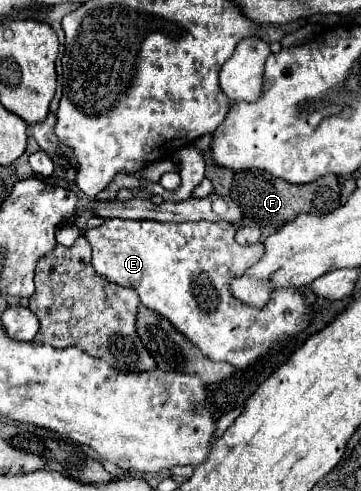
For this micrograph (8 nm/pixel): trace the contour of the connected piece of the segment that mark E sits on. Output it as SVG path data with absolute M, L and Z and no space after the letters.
M105 219L99 227L85 231L85 237L93 247L93 267L99 275L117 285L133 287L145 307L167 317L189 341L203 351L203 355L211 357L213 361L227 361L237 369L247 369L263 355L277 349L283 341L295 339L297 333L305 331L311 309L305 305L303 295L295 287L275 289L269 305L263 309L253 309L233 299L229 281L233 277L241 277L247 267L263 257L263 243L243 247L235 241L235 231L237 227L225 221L161 223L151 219Z

